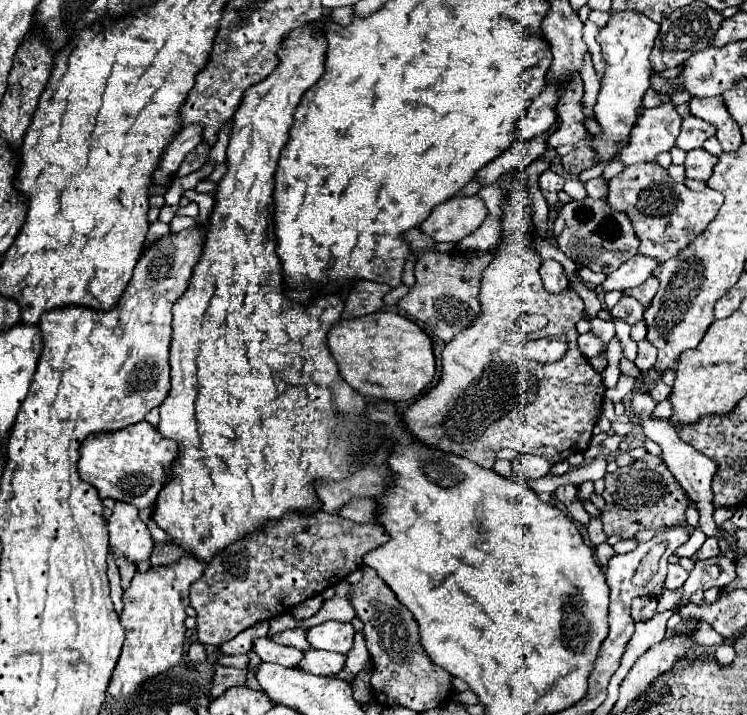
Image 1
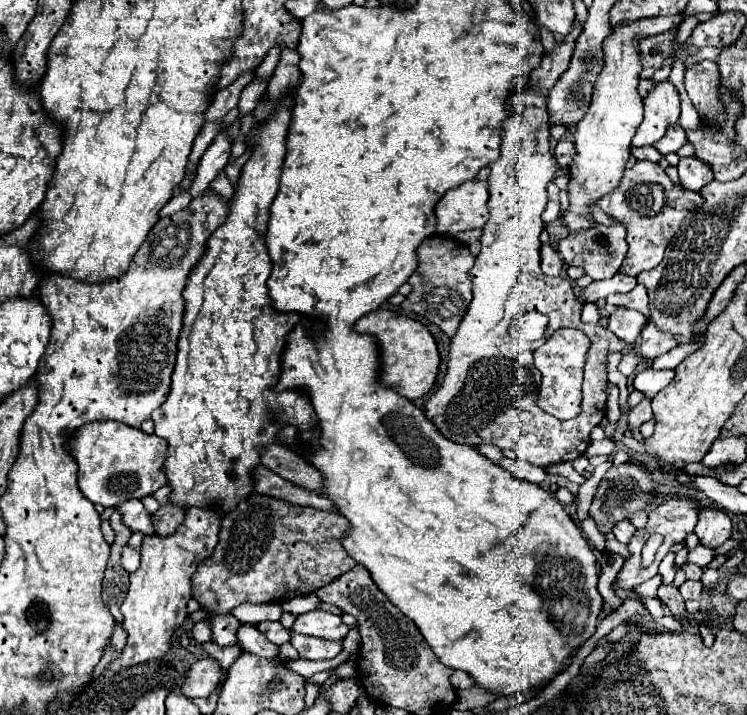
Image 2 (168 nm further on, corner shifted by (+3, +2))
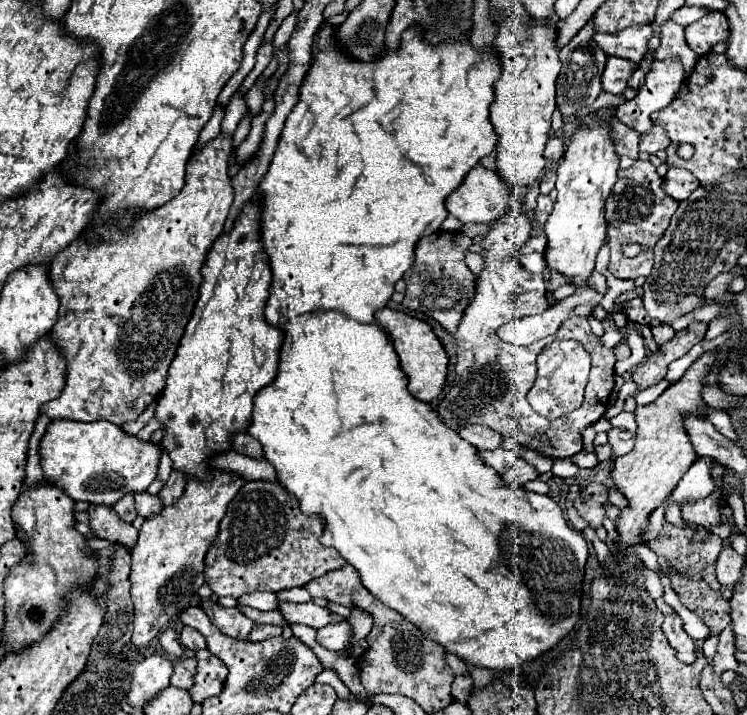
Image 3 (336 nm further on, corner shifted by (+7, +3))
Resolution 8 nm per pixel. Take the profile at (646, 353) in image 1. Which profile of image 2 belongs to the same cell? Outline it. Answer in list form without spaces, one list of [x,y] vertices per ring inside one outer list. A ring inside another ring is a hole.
[[[648,323],[646,329],[642,331],[640,339],[640,355],[644,359],[656,359],[662,353],[668,353],[672,347],[676,347],[678,341],[674,339],[672,333],[660,331],[654,323]]]

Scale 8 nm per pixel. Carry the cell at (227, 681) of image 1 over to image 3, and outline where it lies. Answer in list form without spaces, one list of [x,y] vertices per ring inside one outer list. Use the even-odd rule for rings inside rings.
[[[186,658],[186,660],[180,660],[176,666],[174,666],[174,674],[170,678],[170,684],[176,686],[176,688],[192,688],[194,686],[194,672],[196,672],[196,660],[194,658]]]

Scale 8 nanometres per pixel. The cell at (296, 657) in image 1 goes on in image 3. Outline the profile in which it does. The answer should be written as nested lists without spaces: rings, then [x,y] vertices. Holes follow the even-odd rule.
[[[202,600],[200,606],[210,616],[212,624],[216,628],[220,628],[226,636],[232,636],[238,640],[248,640],[248,634],[250,634],[254,622],[250,618],[242,616],[242,612],[238,608],[224,608],[212,600]]]

